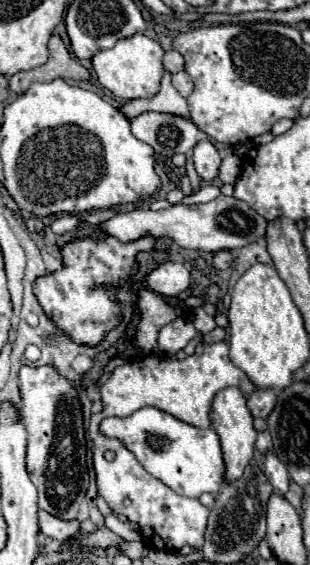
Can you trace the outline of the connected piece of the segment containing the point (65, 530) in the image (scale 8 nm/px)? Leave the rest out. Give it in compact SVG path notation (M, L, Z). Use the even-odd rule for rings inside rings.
M40 511L38 513L38 525L40 525L40 531L56 541L66 541L68 537L72 537L76 531L78 531L78 521L60 521L58 517L46 513L46 511Z

